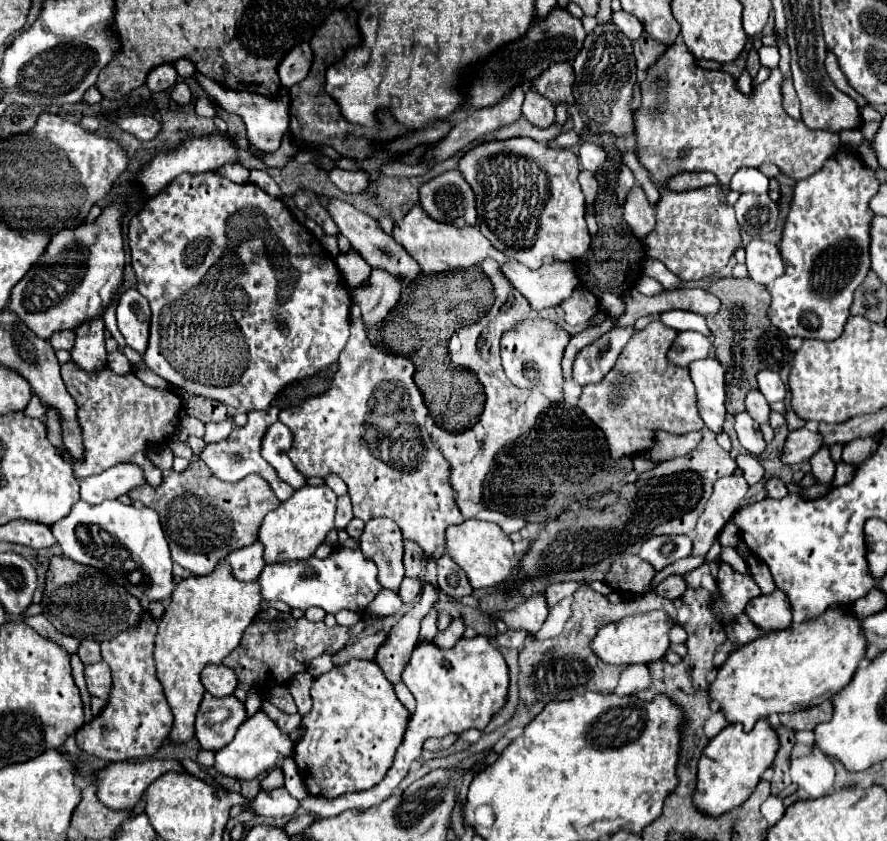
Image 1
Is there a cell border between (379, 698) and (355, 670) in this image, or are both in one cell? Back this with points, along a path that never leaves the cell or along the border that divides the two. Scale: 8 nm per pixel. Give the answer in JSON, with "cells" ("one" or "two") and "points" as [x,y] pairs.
{"cells":"one","points":[[370,692]]}

